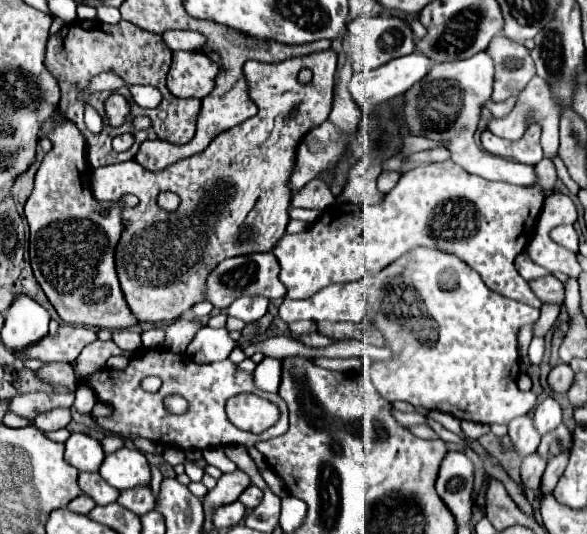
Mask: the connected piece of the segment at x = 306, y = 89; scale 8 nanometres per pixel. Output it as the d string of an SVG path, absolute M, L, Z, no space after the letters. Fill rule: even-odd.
M331 48L319 54L289 58L277 64L249 60L245 62L243 72L249 82L249 96L259 106L259 112L253 118L213 138L213 142L201 154L181 160L179 164L173 164L163 172L145 172L135 160L103 166L93 172L91 192L99 202L119 200L123 194L135 194L141 202L135 208L123 210L125 230L115 250L121 290L127 298L131 312L139 320L147 320L147 322L177 320L193 304L205 300L203 288L207 288L205 286L207 276L213 272L215 264L233 256L271 252L277 240L281 240L289 224L291 196L287 182L293 170L295 148L299 140L307 134L307 130L319 126L329 118L331 102L333 102L335 68L337 68L337 52L333 52ZM303 68L309 68L313 72L313 80L309 84L301 84L297 78ZM161 192L175 192L181 198L181 204L175 212L159 210L157 196Z

